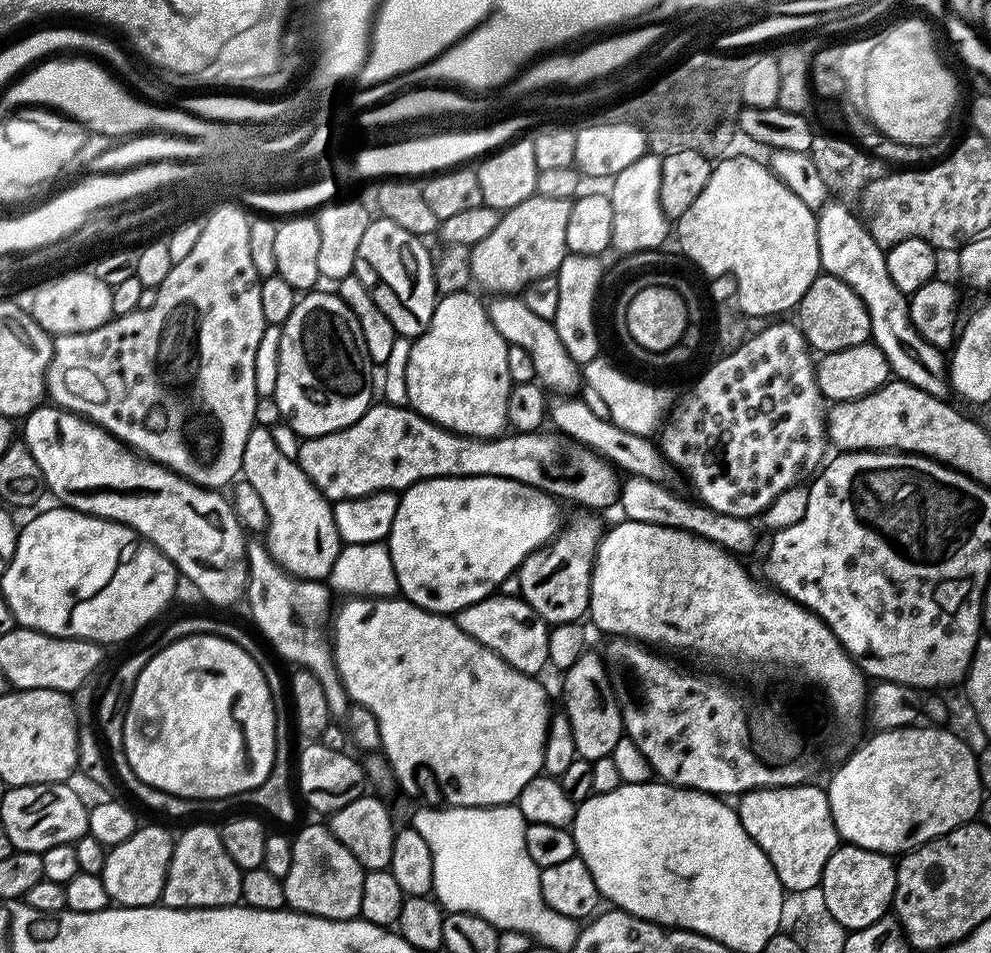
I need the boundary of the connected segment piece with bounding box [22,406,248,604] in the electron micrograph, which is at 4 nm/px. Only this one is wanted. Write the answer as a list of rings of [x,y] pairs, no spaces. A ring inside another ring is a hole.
[[[41,406],[33,410],[22,420],[22,443],[34,454],[34,462],[38,462],[38,470],[42,470],[42,478],[47,491],[57,496],[61,505],[73,508],[76,512],[84,512],[87,516],[99,516],[101,520],[110,520],[114,524],[125,524],[127,528],[143,536],[145,540],[151,542],[158,551],[166,554],[170,562],[175,566],[177,573],[184,576],[209,600],[212,604],[232,604],[236,599],[245,595],[248,586],[248,560],[246,557],[246,539],[245,533],[240,526],[240,519],[236,517],[236,511],[233,510],[229,497],[221,494],[219,491],[210,488],[200,488],[194,482],[182,478],[177,472],[171,472],[169,468],[162,464],[155,464],[152,460],[146,460],[138,452],[132,451],[128,445],[121,443],[116,437],[109,435],[104,428],[99,428],[91,420],[85,420],[83,416],[76,415],[75,412],[68,412],[59,406]]]

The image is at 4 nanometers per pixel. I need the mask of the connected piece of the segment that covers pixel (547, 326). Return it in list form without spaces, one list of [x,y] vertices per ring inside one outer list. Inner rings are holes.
[[[516,294],[493,295],[487,301],[486,307],[494,330],[502,334],[505,342],[522,346],[522,350],[530,354],[530,359],[534,361],[535,383],[549,393],[561,392],[558,394],[564,398],[581,391],[581,365],[576,364],[574,358],[570,358],[570,354],[566,354],[566,346],[562,346],[562,338],[558,338],[558,330],[553,321],[538,318],[538,314],[533,314],[524,299]]]

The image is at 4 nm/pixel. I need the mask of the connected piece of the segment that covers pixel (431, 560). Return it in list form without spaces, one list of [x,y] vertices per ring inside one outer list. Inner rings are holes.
[[[447,476],[446,478],[434,478],[433,480],[423,480],[414,486],[404,489],[399,493],[398,514],[394,514],[394,526],[390,526],[390,534],[387,538],[387,546],[390,550],[390,562],[394,562],[394,574],[398,574],[399,595],[411,604],[425,608],[428,612],[439,612],[441,614],[455,614],[462,611],[466,606],[470,606],[479,600],[493,595],[497,591],[499,584],[504,584],[508,579],[515,577],[524,565],[524,559],[531,552],[538,551],[552,543],[557,532],[562,527],[560,520],[560,508],[557,497],[548,495],[547,492],[540,491],[539,488],[531,488],[522,482],[514,482],[510,478],[494,478],[493,476]]]

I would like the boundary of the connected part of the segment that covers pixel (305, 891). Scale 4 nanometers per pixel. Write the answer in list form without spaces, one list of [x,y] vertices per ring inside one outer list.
[[[323,823],[308,824],[297,836],[291,837],[292,855],[290,861],[290,874],[284,876],[284,903],[291,911],[305,912],[318,918],[330,918],[331,920],[355,920],[360,915],[362,906],[362,882],[364,881],[365,868],[334,838],[332,831]]]

